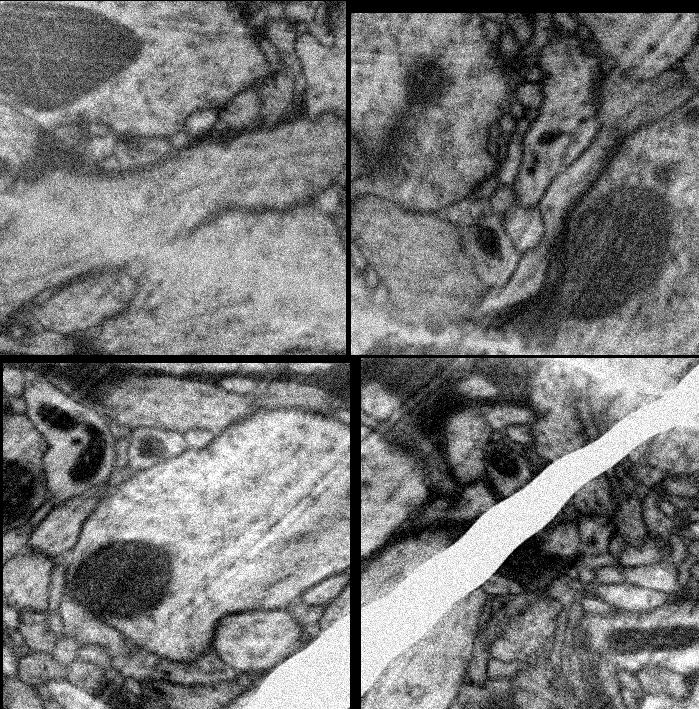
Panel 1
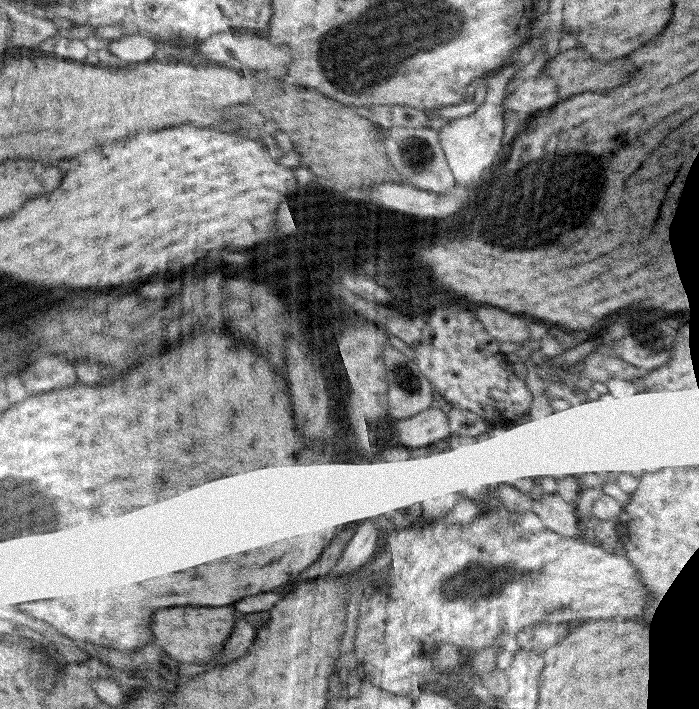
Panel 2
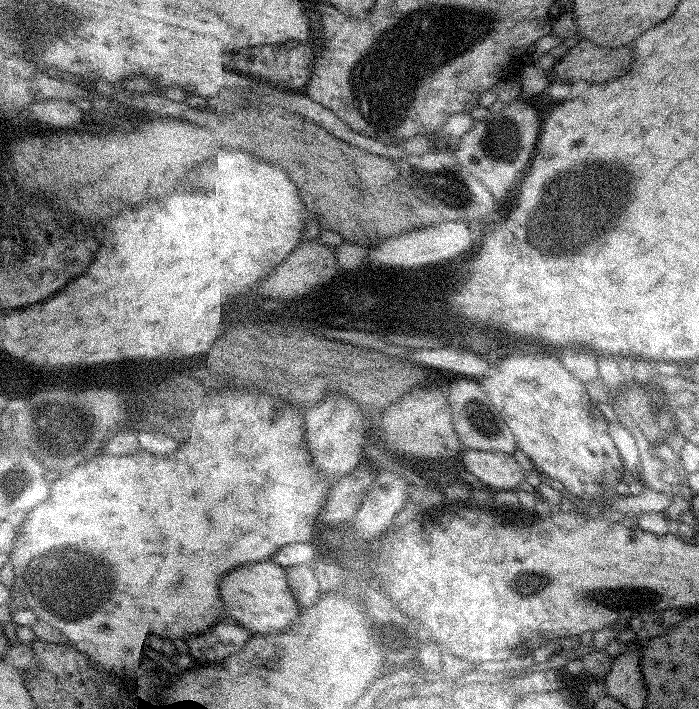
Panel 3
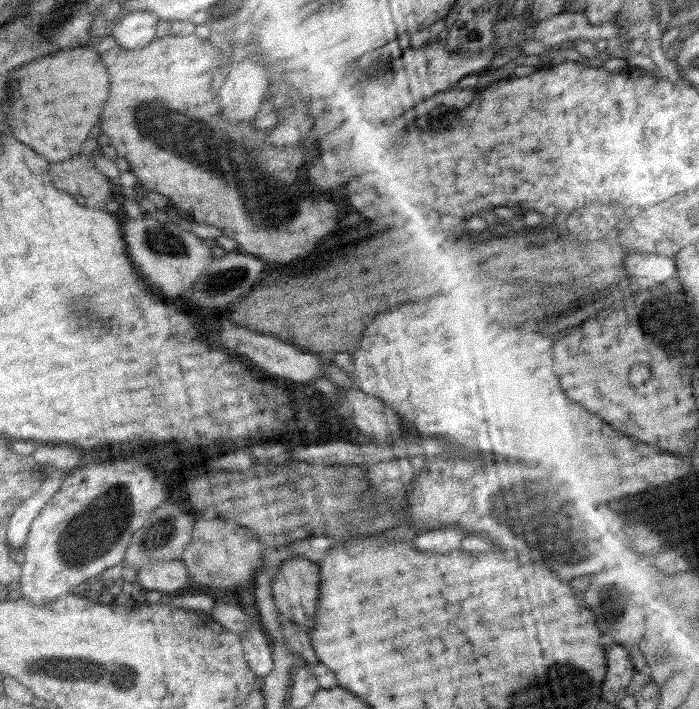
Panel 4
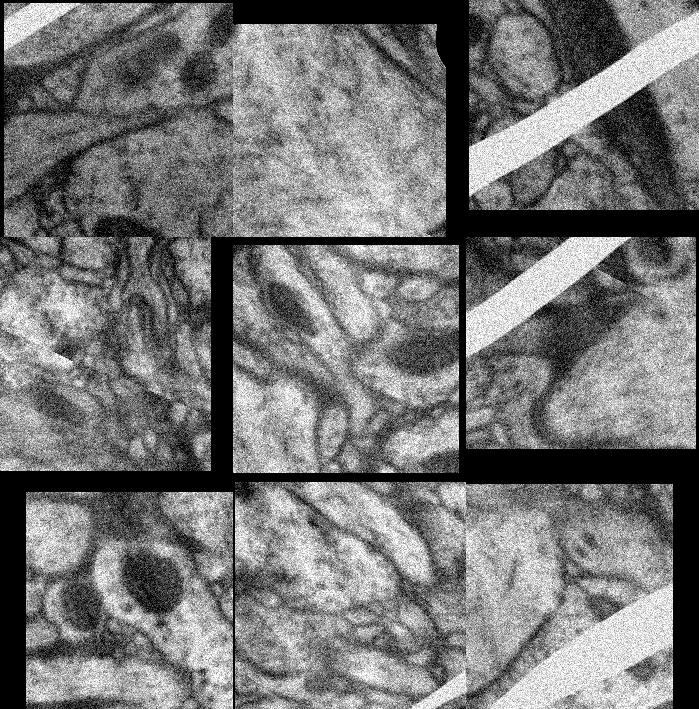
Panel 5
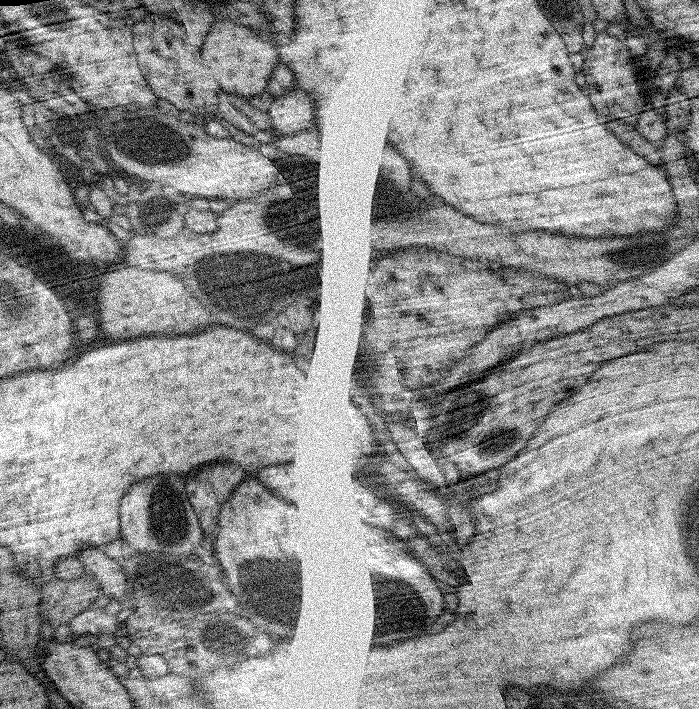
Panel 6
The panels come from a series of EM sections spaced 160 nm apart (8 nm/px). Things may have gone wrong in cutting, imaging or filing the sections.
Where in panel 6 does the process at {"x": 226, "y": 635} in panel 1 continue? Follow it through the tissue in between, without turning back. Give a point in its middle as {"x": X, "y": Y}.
{"x": 234, "y": 60}

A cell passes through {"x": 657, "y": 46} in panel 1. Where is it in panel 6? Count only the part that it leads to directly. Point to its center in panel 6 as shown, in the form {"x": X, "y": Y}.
{"x": 9, "y": 699}

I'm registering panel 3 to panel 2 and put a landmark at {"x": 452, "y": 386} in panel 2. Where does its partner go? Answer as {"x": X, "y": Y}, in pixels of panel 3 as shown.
{"x": 531, "y": 421}

